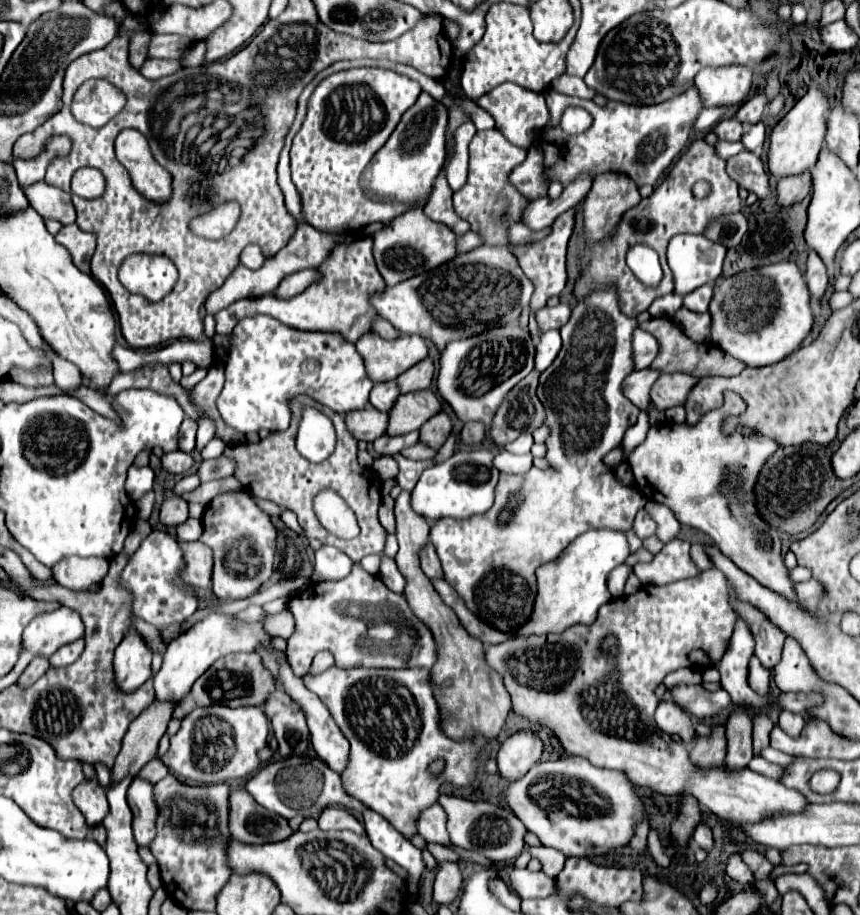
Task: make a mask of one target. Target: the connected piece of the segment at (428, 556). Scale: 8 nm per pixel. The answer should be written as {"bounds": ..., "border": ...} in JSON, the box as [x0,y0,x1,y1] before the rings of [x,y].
{"bounds":[420,545,444,579],"border":[[[426,545],[420,553],[420,559],[422,559],[422,571],[430,577],[430,579],[444,579],[444,571],[440,567],[440,561],[438,561],[438,555],[434,553],[434,547]]]}

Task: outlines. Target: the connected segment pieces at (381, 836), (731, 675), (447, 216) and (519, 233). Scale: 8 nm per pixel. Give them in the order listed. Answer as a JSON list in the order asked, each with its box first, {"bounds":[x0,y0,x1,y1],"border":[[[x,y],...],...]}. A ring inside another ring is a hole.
[{"bounds":[362,809,426,893],"border":[[[368,809],[362,815],[362,819],[364,819],[364,829],[366,829],[366,835],[368,835],[370,843],[380,853],[384,853],[384,857],[392,859],[402,869],[406,869],[408,889],[412,893],[416,893],[420,875],[422,875],[424,867],[426,867],[424,859],[422,859],[422,851],[416,849],[410,841],[406,841],[384,817],[374,813],[372,809]]]},{"bounds":[718,619,822,713],"border":[[[738,619],[736,627],[734,627],[734,635],[730,639],[730,649],[726,651],[726,655],[722,657],[722,661],[718,663],[720,669],[720,683],[722,689],[728,691],[732,705],[734,707],[742,707],[742,709],[750,709],[750,711],[792,711],[792,713],[804,713],[804,709],[820,705],[822,703],[822,695],[818,693],[808,693],[808,695],[798,695],[798,693],[780,693],[780,695],[758,695],[750,689],[748,681],[746,681],[746,673],[748,673],[748,661],[750,655],[754,653],[754,639],[752,633],[748,629],[748,625],[744,625],[742,619]]]},{"bounds":[424,165,470,236],"border":[[[444,165],[442,171],[438,173],[438,177],[436,177],[436,183],[434,183],[430,199],[428,199],[426,207],[424,207],[424,213],[432,221],[444,223],[457,236],[460,236],[470,230],[470,224],[460,218],[454,211],[452,195],[453,191],[446,183],[446,165]]]},{"bounds":[510,223,550,244],"border":[[[516,223],[516,225],[510,227],[510,239],[512,239],[510,242],[514,244],[525,244],[539,241],[548,236],[548,231],[550,231],[550,229],[533,232],[522,223]]]}]

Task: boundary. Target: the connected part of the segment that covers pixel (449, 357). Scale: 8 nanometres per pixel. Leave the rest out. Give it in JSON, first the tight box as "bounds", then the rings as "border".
{"bounds":[438,325,534,439],"border":[[[518,325],[498,327],[466,341],[452,341],[442,357],[438,371],[438,391],[454,409],[462,423],[480,421],[490,439],[492,419],[502,405],[506,393],[534,369],[534,341],[530,333]]]}

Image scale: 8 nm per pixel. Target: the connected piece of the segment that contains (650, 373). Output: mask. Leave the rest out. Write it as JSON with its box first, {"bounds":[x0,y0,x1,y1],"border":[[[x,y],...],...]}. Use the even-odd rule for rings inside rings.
{"bounds":[622,369,660,411],"border":[[[640,369],[640,371],[632,371],[624,383],[622,383],[622,393],[634,401],[634,405],[642,411],[648,409],[650,405],[650,385],[654,385],[656,377],[660,373],[654,369]]]}

